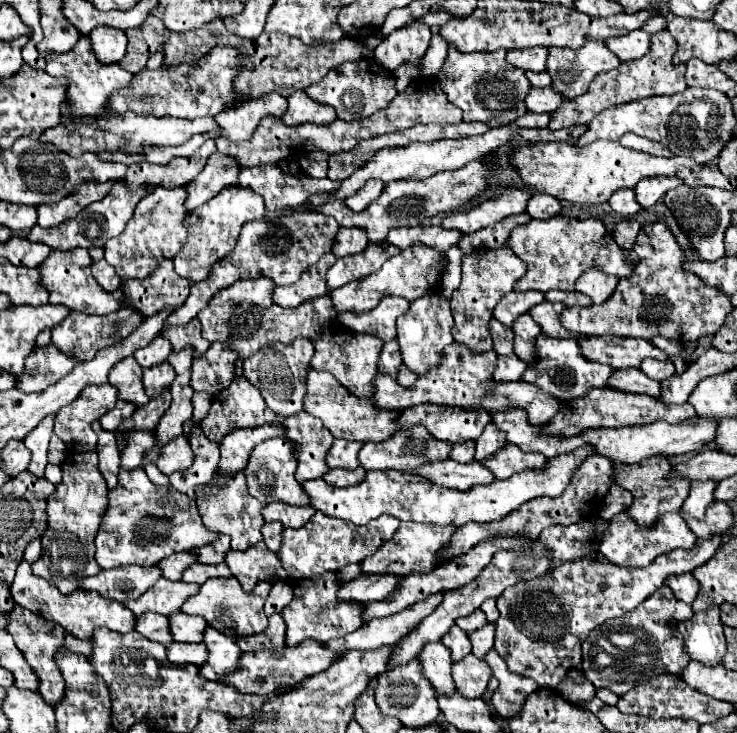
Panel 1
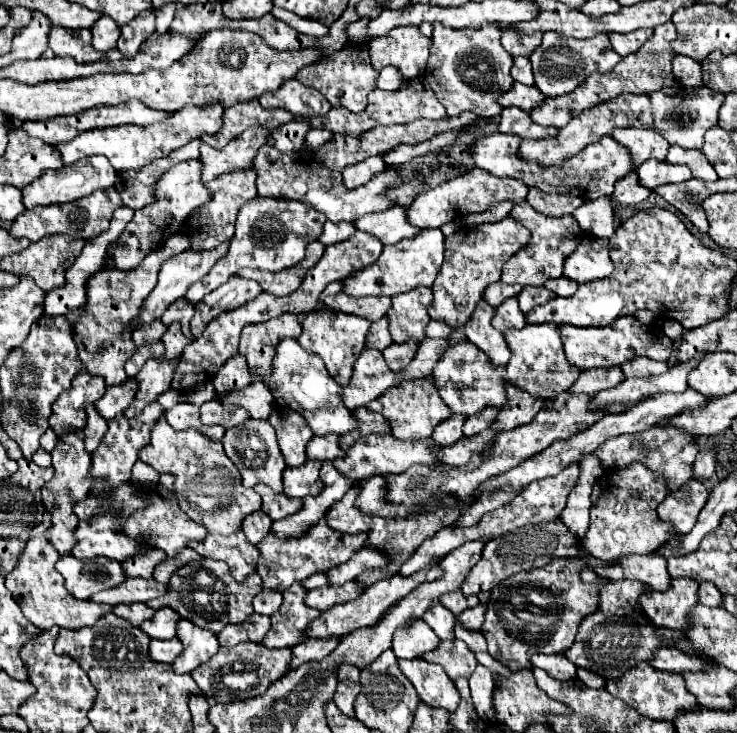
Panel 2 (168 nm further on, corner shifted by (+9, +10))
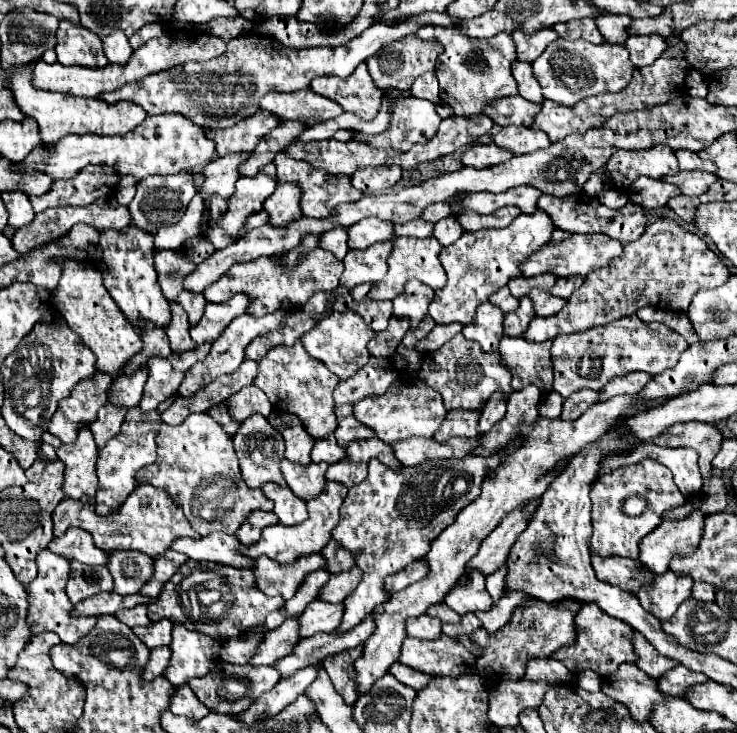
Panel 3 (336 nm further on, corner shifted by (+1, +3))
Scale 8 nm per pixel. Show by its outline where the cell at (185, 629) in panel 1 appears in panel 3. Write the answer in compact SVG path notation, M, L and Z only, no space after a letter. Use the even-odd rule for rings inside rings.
M162 619L156 623L150 623L146 627L134 627L134 633L138 635L138 639L154 649L160 645L170 645L170 637L172 637L172 621L170 619Z

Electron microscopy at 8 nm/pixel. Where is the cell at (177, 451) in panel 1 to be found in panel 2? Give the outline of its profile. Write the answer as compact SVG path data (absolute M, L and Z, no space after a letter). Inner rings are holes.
M164 416L156 420L150 434L152 442L140 450L138 458L150 464L156 472L176 476L174 496L178 500L178 506L208 532L234 534L240 530L242 518L262 506L262 498L252 488L242 486L236 466L224 454L222 442L210 440L194 428L174 430Z

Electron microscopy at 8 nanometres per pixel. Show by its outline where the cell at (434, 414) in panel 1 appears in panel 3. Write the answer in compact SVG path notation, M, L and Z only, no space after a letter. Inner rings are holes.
M402 373L398 381L382 395L382 397L366 397L354 405L354 415L360 423L376 431L376 437L394 445L396 441L408 437L424 437L432 439L446 419L446 409L442 405L442 397L438 397L436 389L430 389L424 381L416 379L416 375Z

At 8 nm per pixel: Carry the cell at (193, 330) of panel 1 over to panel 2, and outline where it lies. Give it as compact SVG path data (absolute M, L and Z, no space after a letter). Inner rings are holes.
M180 298L178 302L170 304L164 314L162 314L162 322L168 326L170 322L180 322L182 324L182 334L186 334L188 338L192 338L190 334L190 318L194 314L194 306L190 306L190 302L186 298Z

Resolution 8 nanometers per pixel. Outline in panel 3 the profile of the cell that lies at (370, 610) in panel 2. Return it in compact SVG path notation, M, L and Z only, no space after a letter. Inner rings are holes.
M370 613L366 621L362 621L362 625L356 625L346 633L316 633L314 637L302 639L296 645L296 649L290 655L278 659L274 667L282 673L282 677L290 677L294 675L294 671L312 665L316 661L322 661L328 655L362 645L374 633L374 629L376 629L376 621Z

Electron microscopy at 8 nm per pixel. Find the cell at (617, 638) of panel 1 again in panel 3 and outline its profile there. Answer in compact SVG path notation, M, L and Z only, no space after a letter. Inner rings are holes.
M582 603L578 615L576 615L576 643L572 647L564 647L558 653L554 653L554 659L560 659L572 673L582 673L582 671L596 671L598 675L606 677L614 671L618 671L618 665L622 663L636 663L638 655L634 653L634 629L626 625L624 621L618 621L610 617L608 613L602 613L598 605L594 603Z

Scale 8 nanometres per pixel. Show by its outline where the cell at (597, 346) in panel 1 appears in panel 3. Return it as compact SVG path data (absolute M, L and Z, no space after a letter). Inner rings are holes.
M636 315L622 317L608 325L586 329L582 333L558 335L552 345L554 363L554 391L570 397L580 389L602 389L608 381L632 371L646 371L658 375L678 363L680 353L688 343L670 327L662 323L644 323Z

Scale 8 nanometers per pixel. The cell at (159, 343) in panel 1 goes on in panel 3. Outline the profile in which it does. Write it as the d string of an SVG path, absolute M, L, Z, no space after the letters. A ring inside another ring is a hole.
M132 225L120 231L108 229L100 235L98 249L102 251L102 255L96 267L104 277L104 285L112 293L112 299L118 303L126 319L134 325L134 329L142 333L142 321L156 327L166 327L170 323L170 305L162 297L158 273L154 269L154 235Z

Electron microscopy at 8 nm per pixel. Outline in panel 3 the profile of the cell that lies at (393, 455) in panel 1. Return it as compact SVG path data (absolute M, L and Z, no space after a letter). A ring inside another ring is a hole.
M338 405L336 407L336 417L338 417L338 429L334 431L334 435L336 435L338 445L346 447L354 439L370 439L370 437L374 437L374 431L366 429L366 425L362 425L354 417L350 405Z

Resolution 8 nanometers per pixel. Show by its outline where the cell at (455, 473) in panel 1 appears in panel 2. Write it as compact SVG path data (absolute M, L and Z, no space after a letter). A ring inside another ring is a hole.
M370 434L358 438L358 442L354 442L354 446L350 446L350 450L342 458L336 458L332 464L348 480L360 482L362 478L370 478L374 474L400 474L412 464L434 464L436 458L430 452L432 444L432 438L428 438L426 442L402 442L390 434Z

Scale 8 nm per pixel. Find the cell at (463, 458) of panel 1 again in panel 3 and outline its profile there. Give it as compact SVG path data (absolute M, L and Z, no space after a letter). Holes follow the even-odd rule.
M456 409L446 415L446 421L434 435L436 441L448 441L452 437L464 437L464 439L476 439L478 437L478 415L480 411L464 411Z

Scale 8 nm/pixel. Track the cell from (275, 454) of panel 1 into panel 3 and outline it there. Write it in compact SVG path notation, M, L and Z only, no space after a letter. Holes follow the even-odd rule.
M252 415L244 423L240 423L238 433L234 435L234 449L240 461L240 471L242 479L250 489L258 489L266 483L276 483L276 485L286 485L282 473L280 473L280 463L286 459L284 457L284 445L282 445L282 435L260 415Z

